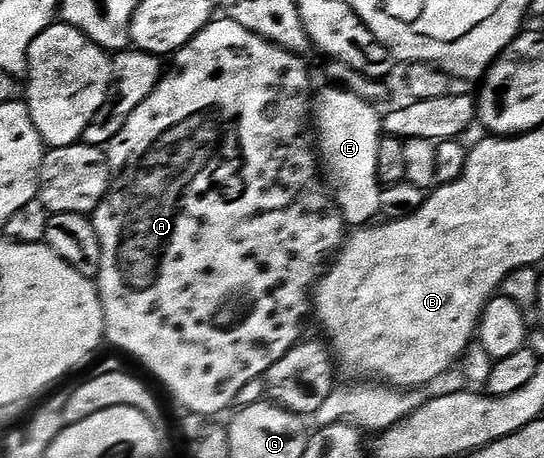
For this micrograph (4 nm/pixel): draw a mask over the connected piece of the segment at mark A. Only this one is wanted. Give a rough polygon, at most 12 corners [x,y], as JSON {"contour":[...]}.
{"contour":[[223,17],[106,148],[104,337],[190,414],[344,245],[303,58]]}

